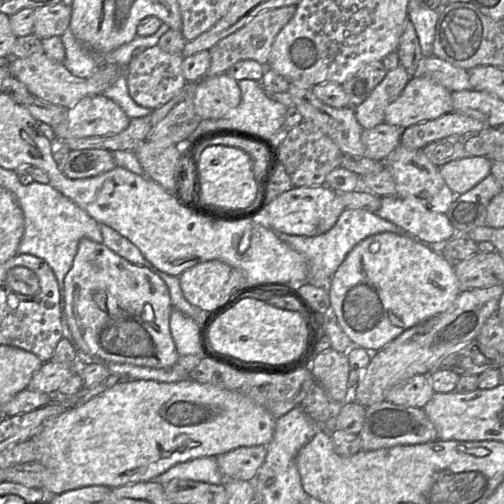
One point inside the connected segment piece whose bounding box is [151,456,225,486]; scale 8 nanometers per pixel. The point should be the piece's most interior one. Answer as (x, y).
(205, 469)

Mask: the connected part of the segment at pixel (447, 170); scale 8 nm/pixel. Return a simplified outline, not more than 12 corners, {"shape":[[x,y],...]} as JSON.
{"shape":[[489,157],[448,162],[439,171],[463,194],[490,175]]}

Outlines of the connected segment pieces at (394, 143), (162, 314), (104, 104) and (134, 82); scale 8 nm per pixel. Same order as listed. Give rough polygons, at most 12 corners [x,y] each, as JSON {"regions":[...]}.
{"regions":[[[388,123],[363,129],[365,157],[385,161],[401,144]],[[80,239],[64,278],[88,355],[171,368],[166,283]],[[99,94],[68,109],[57,139],[115,135],[130,120]],[[158,45],[125,68],[131,98],[152,111],[187,82],[182,55]]]}

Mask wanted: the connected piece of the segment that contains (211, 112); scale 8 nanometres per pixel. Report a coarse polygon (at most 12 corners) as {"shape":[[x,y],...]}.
{"shape":[[225,72],[199,80],[193,102],[201,119],[236,109],[238,81]]}

